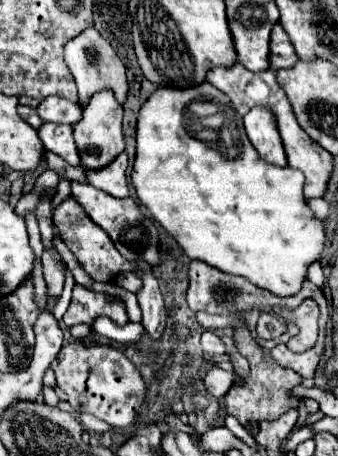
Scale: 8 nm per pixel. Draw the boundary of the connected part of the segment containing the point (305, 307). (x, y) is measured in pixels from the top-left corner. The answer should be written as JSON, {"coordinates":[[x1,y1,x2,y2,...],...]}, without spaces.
{"coordinates":[[304,300,296,310,290,310,290,312,280,310,280,314,290,318,300,330,294,338,290,338,290,350,292,352,310,350,310,346,314,346,316,338,318,338,318,306,316,306,316,302]]}

